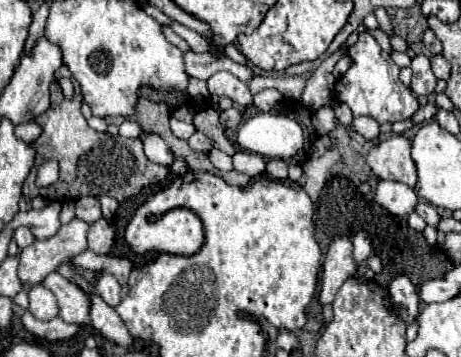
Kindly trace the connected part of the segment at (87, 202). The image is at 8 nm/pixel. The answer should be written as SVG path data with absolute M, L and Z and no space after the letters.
M81 197L75 203L75 217L83 219L85 223L95 223L101 219L101 207L95 197Z

